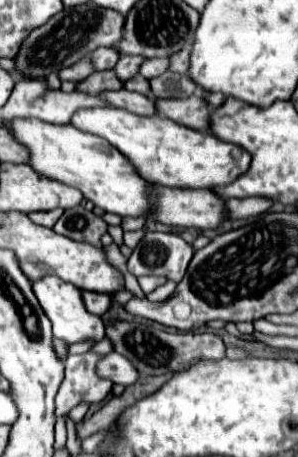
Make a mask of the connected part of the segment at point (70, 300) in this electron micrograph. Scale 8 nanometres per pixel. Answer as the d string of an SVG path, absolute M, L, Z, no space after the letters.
M42 277L42 281L36 281L32 285L34 295L38 297L46 317L52 323L52 333L56 339L64 343L80 343L80 341L102 341L104 337L104 323L98 315L92 315L86 311L82 301L82 291L58 277Z

